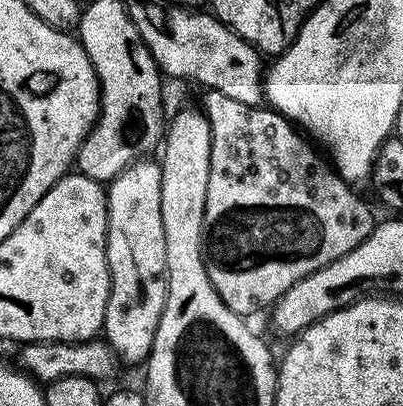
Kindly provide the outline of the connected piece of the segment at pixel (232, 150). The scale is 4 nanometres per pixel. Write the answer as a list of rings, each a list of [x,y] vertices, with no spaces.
[[[206,90],[203,95],[200,106],[206,115],[212,132],[212,156],[210,157],[210,171],[208,172],[208,200],[204,208],[202,255],[208,268],[208,280],[212,280],[220,300],[224,300],[224,304],[228,304],[228,308],[232,308],[232,312],[243,316],[251,316],[250,314],[264,309],[265,306],[266,309],[273,307],[278,297],[284,292],[288,292],[288,288],[292,288],[292,284],[304,280],[304,276],[312,276],[312,272],[324,268],[324,264],[332,264],[332,260],[340,260],[340,256],[352,252],[352,248],[356,248],[356,244],[360,244],[373,232],[376,217],[374,218],[373,212],[370,211],[369,204],[354,191],[357,189],[351,183],[344,181],[333,165],[325,157],[322,159],[301,138],[303,135],[296,129],[295,123],[291,122],[283,114],[279,114],[277,110],[267,108],[265,105],[249,106],[248,104],[240,104],[240,100],[232,100],[232,96],[224,96],[224,92]]]

